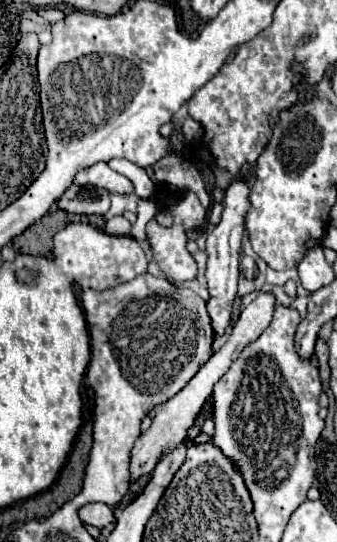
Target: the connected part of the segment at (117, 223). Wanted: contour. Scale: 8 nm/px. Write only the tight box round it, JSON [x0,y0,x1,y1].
[105,217,131,237]

